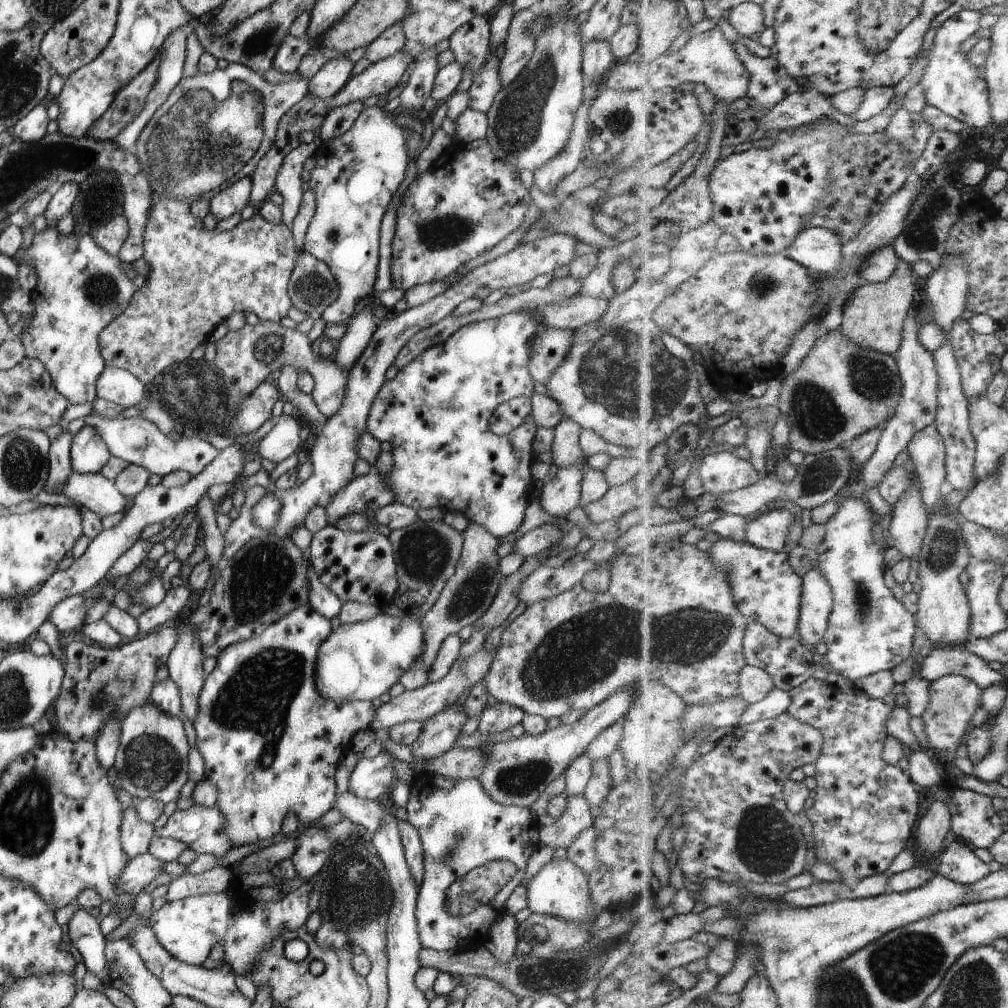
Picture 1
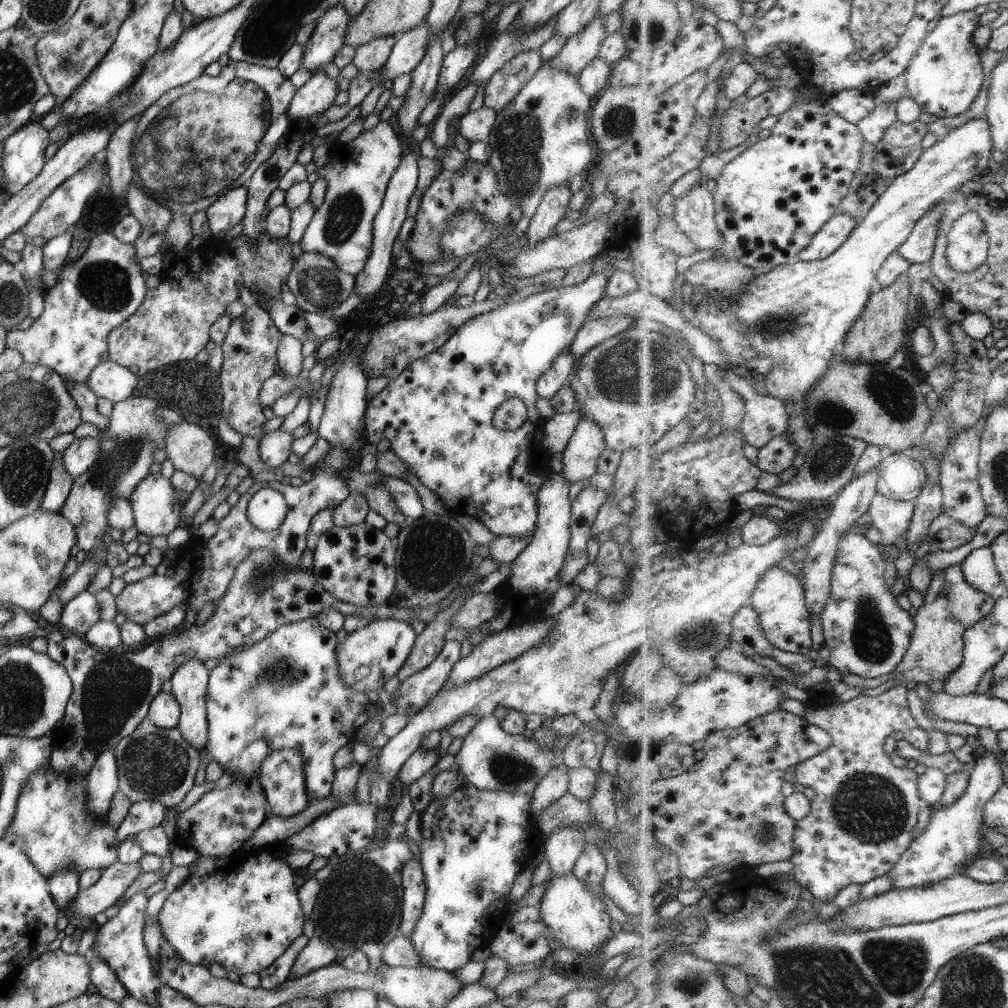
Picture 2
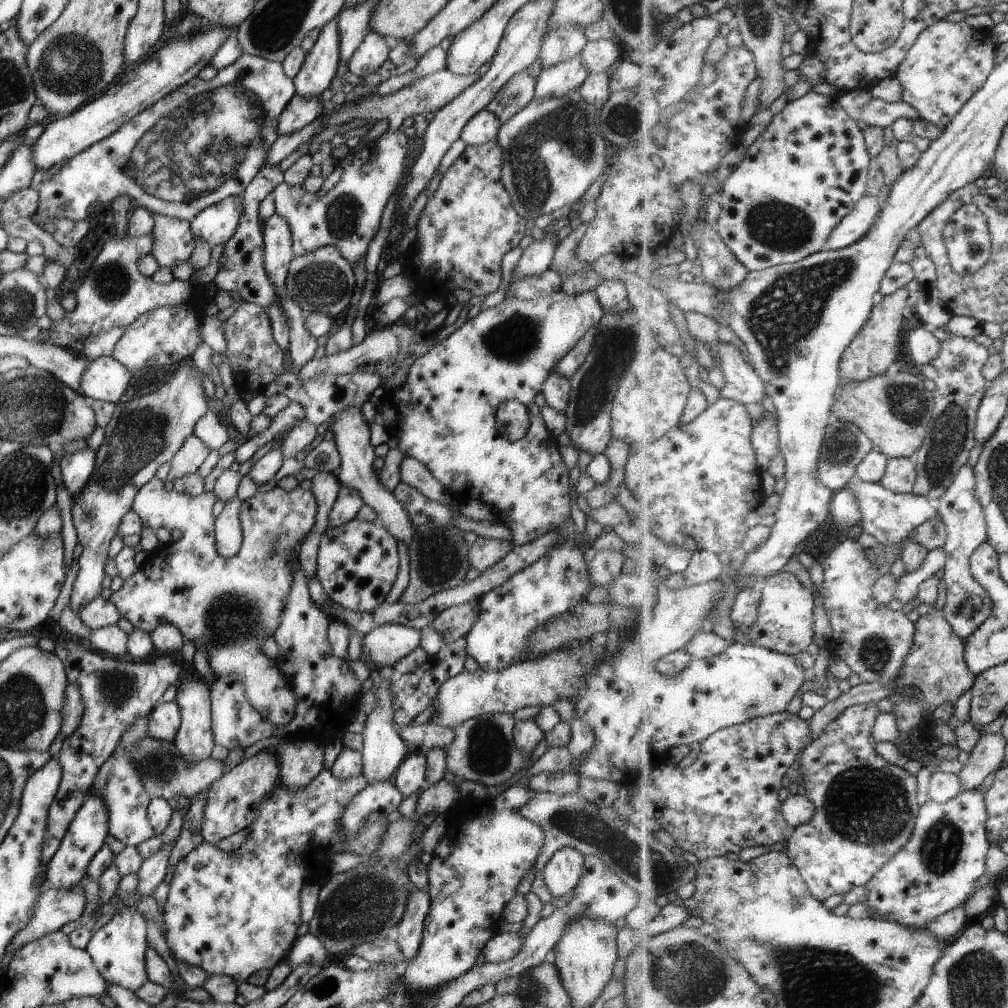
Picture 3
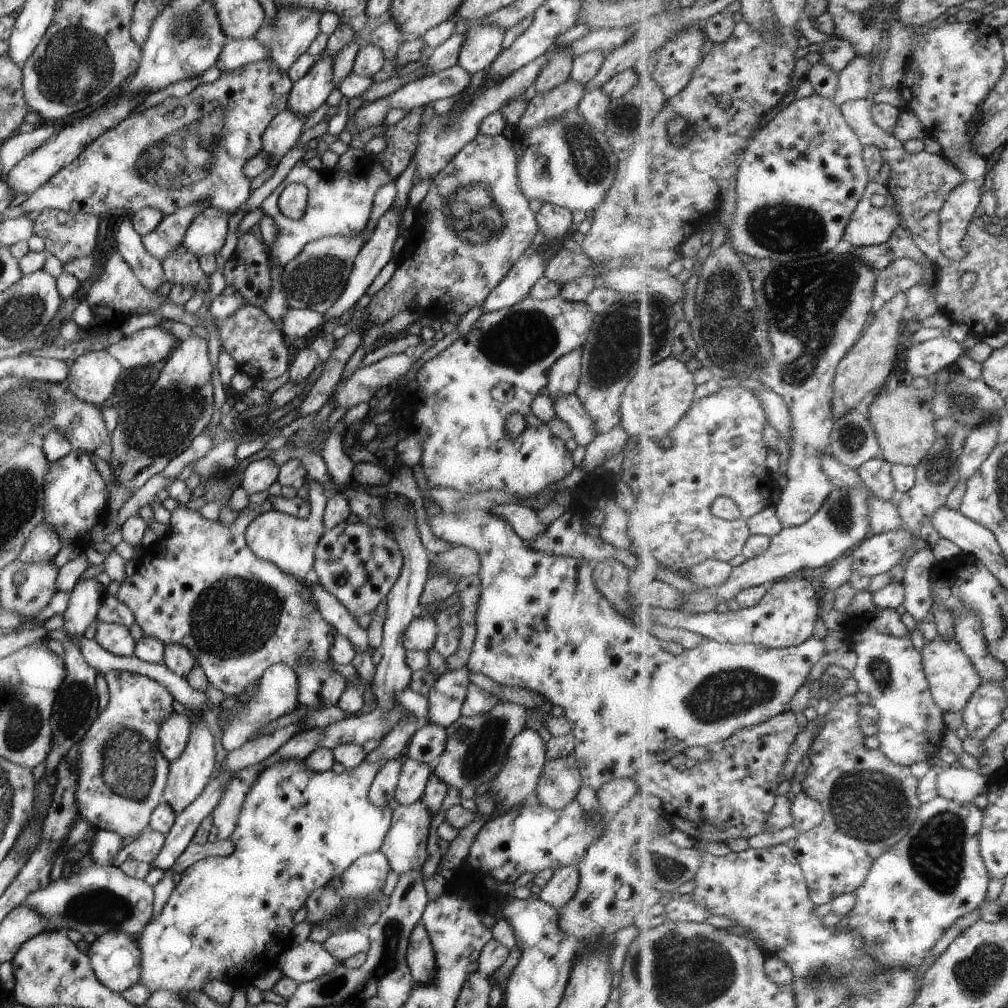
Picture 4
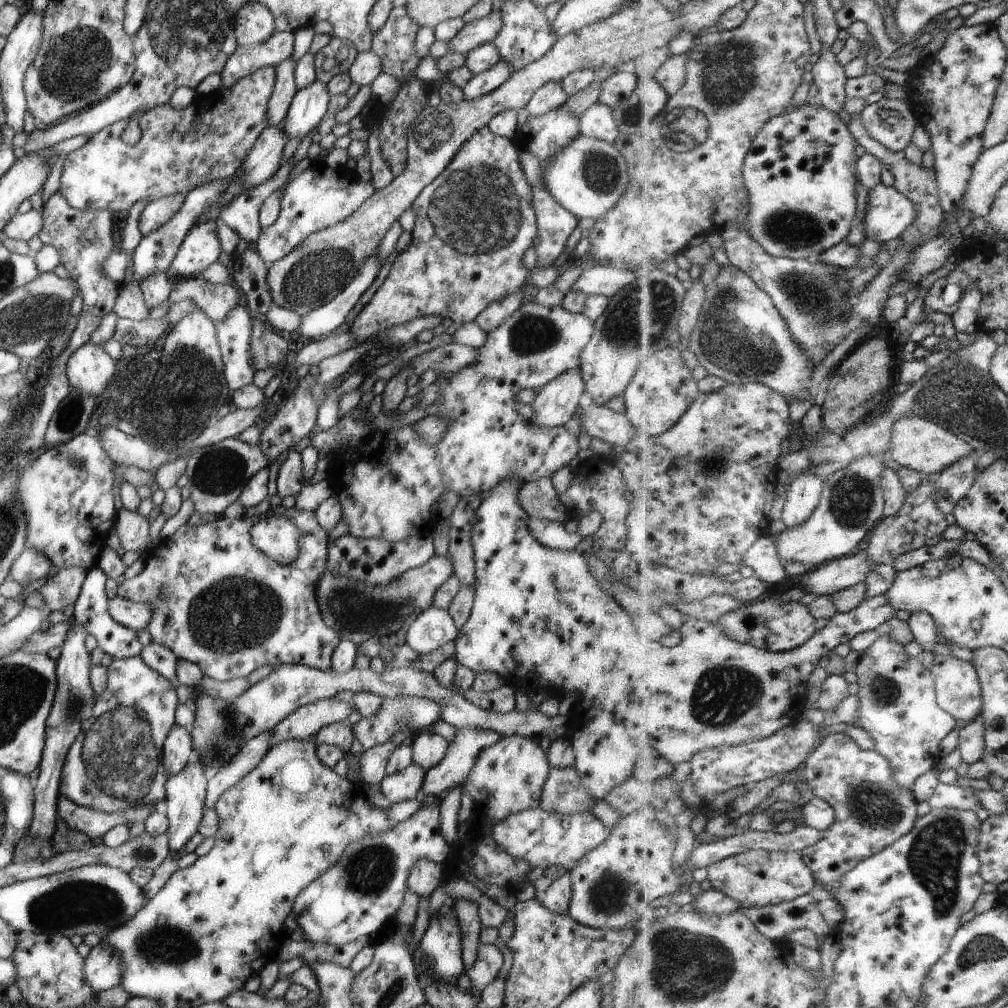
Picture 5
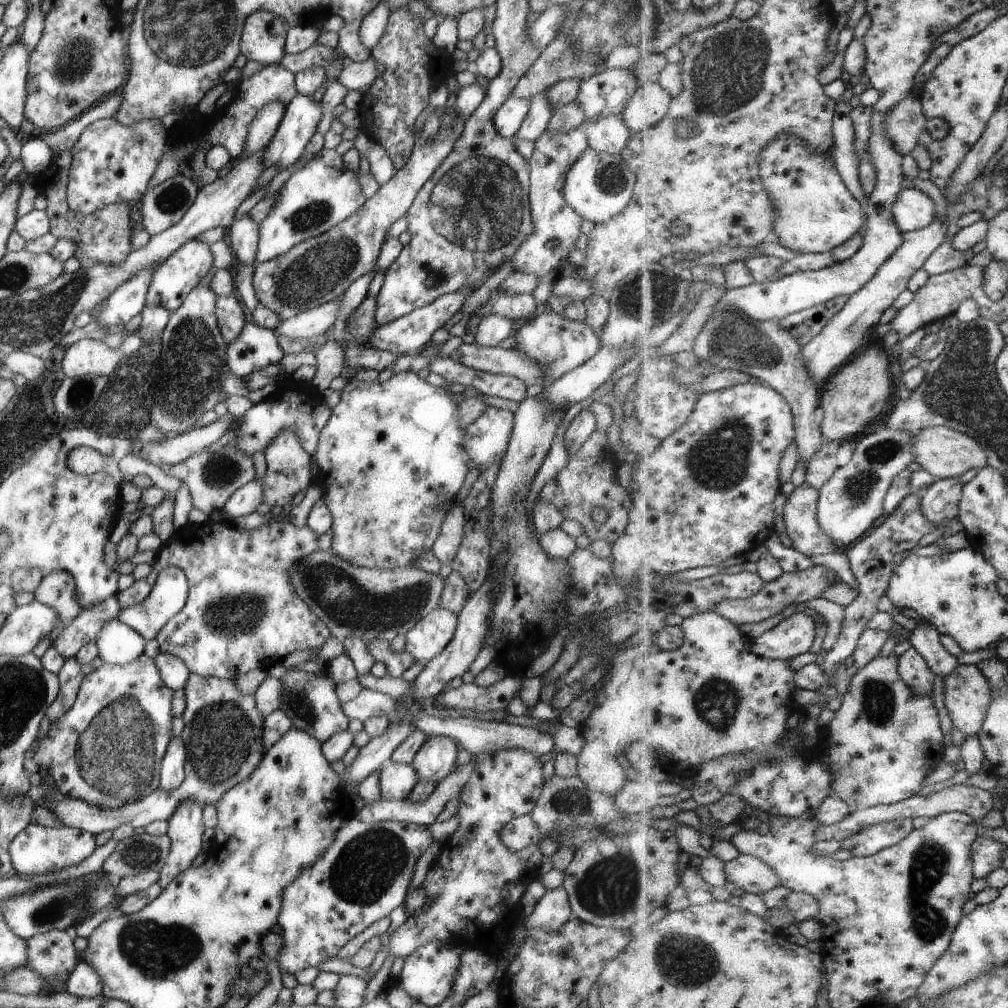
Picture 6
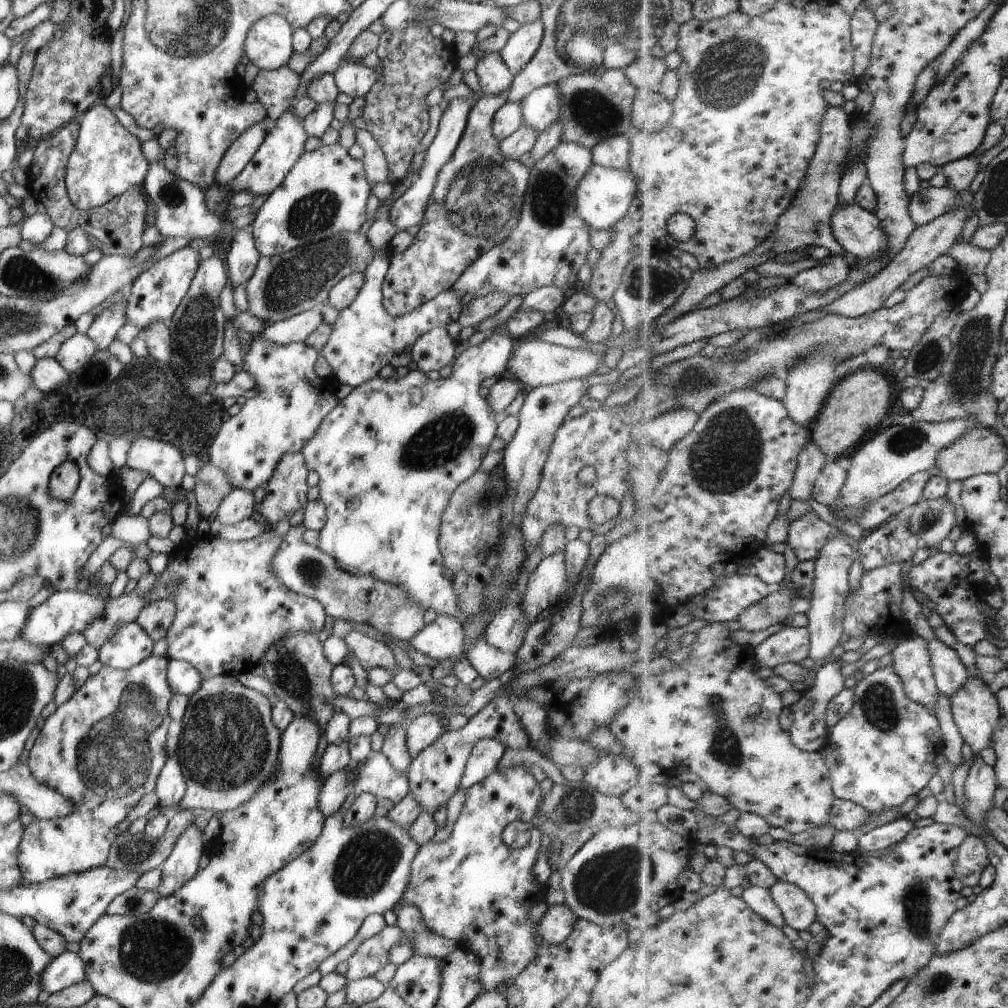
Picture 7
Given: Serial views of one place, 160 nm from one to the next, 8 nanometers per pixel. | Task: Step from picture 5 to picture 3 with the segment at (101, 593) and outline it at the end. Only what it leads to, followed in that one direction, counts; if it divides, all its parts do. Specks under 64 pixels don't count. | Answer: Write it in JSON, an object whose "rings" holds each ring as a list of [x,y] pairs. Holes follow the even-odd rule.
{"rings":[[[107,625],[92,630],[85,643],[99,654],[113,658],[126,657],[127,635],[117,625]]]}

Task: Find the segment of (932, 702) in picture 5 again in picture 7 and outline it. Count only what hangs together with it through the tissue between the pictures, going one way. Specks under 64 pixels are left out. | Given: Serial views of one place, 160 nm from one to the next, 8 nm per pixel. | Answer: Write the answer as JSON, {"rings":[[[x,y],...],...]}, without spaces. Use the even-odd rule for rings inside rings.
{"rings":[[[892,665],[865,675],[853,688],[855,704],[851,712],[835,726],[828,728],[828,745],[824,758],[830,767],[832,786],[837,799],[845,799],[870,813],[899,808],[911,795],[926,793],[929,780],[937,774],[937,750],[925,732],[941,732],[940,722],[925,705],[915,702],[904,689],[902,678]]]}

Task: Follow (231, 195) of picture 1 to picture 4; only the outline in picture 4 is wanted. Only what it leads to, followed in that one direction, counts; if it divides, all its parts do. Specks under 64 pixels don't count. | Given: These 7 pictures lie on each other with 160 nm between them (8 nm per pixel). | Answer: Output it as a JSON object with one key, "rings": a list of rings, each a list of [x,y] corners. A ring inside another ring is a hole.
{"rings":[[[203,207],[185,229],[182,245],[187,247],[196,258],[217,254],[223,246],[225,234],[227,234],[226,212],[217,207]]]}

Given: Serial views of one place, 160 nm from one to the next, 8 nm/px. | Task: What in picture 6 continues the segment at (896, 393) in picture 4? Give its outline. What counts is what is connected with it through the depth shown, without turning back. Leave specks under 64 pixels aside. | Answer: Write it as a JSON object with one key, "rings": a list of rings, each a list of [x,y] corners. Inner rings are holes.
{"rings":[[[929,427],[914,433],[914,443],[910,450],[914,454],[914,462],[936,476],[938,480],[960,477],[971,468],[979,471],[989,466],[986,450],[975,438],[962,432],[949,427]]]}

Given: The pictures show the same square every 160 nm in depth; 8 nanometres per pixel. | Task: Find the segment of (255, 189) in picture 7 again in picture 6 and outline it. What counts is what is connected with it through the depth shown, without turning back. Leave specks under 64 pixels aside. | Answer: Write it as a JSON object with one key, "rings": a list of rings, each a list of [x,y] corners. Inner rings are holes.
{"rings":[[[297,93],[286,104],[283,116],[262,156],[262,170],[268,166],[288,168],[300,156],[309,138],[315,134],[322,106],[311,96]]]}

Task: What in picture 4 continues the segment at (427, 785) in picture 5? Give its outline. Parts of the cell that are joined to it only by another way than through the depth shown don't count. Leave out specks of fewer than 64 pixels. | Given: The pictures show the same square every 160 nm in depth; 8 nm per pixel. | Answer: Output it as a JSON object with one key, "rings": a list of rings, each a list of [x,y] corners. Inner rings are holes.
{"rings":[[[510,701],[498,702],[487,712],[472,717],[460,714],[444,728],[446,743],[443,752],[431,766],[432,773],[445,785],[458,790],[465,784],[476,787],[478,784],[491,781],[506,760],[511,739],[523,730],[524,724],[525,708]]]}

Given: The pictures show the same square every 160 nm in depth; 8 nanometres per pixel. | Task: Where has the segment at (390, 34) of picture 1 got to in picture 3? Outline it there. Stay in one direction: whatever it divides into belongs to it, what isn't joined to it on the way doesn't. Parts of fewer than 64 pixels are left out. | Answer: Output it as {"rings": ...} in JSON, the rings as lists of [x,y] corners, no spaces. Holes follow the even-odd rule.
{"rings":[[[367,33],[361,44],[350,54],[347,60],[348,71],[364,78],[387,60],[389,51],[390,47],[381,35]]]}

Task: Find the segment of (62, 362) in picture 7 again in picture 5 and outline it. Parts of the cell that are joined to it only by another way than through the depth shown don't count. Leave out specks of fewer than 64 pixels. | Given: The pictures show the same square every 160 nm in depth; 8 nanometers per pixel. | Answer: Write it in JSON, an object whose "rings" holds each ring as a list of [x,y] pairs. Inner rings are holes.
{"rings":[[[90,341],[83,343],[66,362],[66,375],[71,388],[93,397],[101,395],[115,372],[118,372],[117,362]]]}

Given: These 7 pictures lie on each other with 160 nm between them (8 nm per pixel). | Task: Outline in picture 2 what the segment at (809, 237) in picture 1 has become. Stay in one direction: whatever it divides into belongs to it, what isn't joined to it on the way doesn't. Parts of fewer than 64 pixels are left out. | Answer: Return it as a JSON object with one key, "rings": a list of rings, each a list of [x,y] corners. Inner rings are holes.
{"rings":[[[837,214],[814,236],[814,241],[801,253],[801,261],[822,261],[835,254],[851,236],[857,226],[851,215]]]}

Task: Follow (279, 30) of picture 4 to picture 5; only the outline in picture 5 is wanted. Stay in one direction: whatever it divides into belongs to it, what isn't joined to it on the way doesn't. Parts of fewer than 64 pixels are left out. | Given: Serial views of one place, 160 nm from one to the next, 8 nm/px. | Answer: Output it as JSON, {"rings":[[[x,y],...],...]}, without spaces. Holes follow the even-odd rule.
{"rings":[[[291,56],[284,58],[274,66],[276,79],[271,96],[266,104],[266,121],[268,125],[281,125],[285,118],[291,97],[295,94],[294,68]]]}

